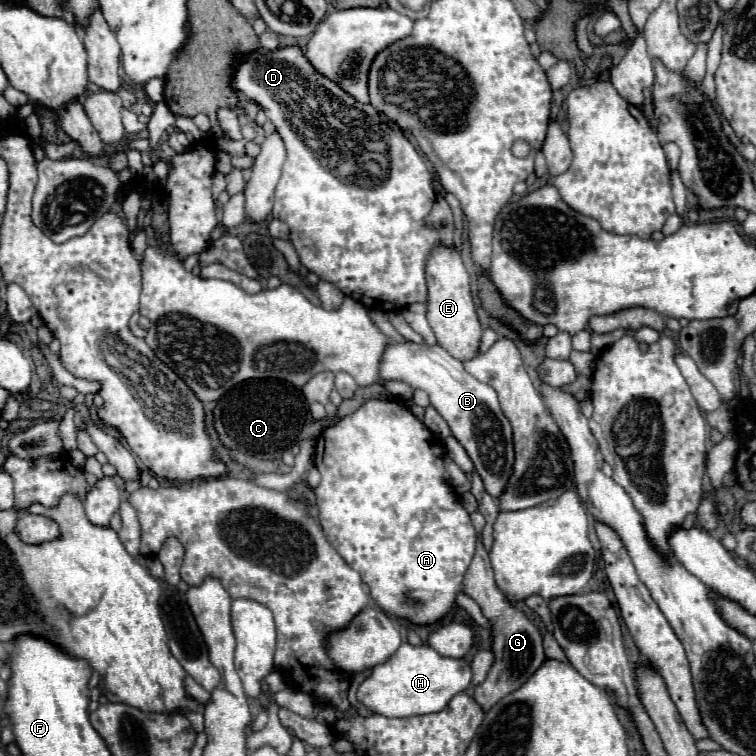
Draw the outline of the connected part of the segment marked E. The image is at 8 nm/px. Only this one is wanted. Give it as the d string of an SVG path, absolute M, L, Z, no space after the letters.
M446 246L434 248L426 264L426 282L428 282L428 322L436 334L438 344L460 362L472 360L480 352L482 326L470 294L470 276L462 264L460 254Z

